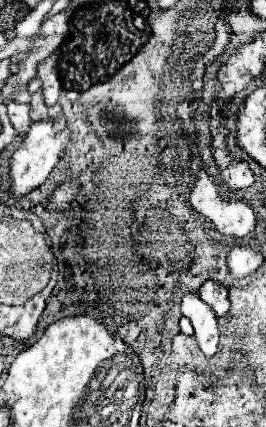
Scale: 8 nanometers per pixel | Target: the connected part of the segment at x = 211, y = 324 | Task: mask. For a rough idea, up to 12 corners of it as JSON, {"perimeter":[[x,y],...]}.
{"perimeter":[[198,293],[182,299],[182,315],[192,321],[200,351],[212,357],[218,319]]}

